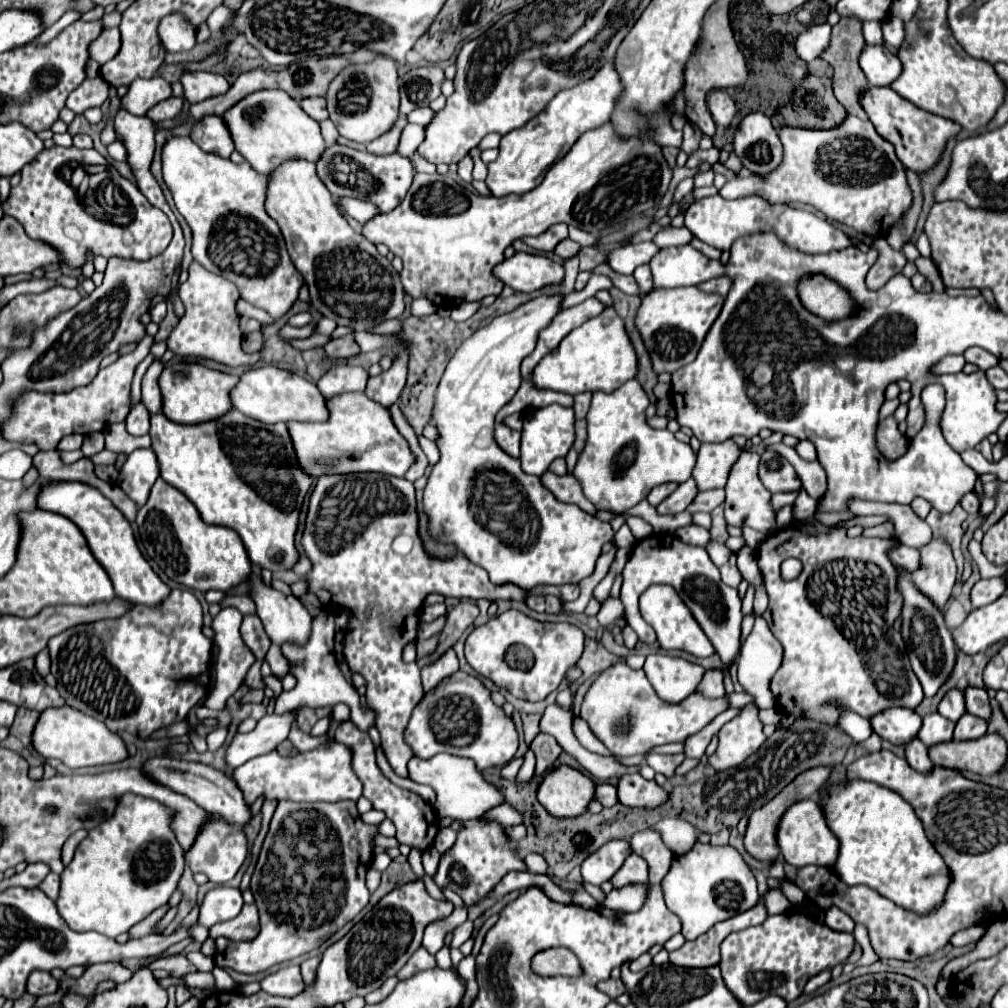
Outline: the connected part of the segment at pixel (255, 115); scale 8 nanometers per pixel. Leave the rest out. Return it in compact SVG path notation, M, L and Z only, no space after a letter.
M258 90L228 108L222 118L230 128L236 150L252 164L256 172L262 172L264 176L282 164L282 160L304 158L314 162L326 148L318 122L306 116L300 104L282 90Z

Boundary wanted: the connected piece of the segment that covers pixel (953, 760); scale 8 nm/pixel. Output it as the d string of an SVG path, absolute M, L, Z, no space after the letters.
M984 734L978 740L950 740L928 748L928 756L936 766L992 776L1006 762L1006 742L998 734Z

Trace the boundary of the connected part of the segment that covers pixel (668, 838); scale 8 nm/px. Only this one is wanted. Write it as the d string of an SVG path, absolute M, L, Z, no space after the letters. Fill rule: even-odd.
M678 818L660 820L658 824L654 824L654 830L658 830L662 834L662 840L666 846L674 848L676 856L686 854L696 842L696 830Z

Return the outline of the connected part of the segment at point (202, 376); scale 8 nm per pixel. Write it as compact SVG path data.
M176 362L162 370L158 384L162 392L162 412L178 424L200 424L206 420L214 420L228 410L230 404L230 388L238 382L238 376L224 374L212 368L206 368L198 362Z

